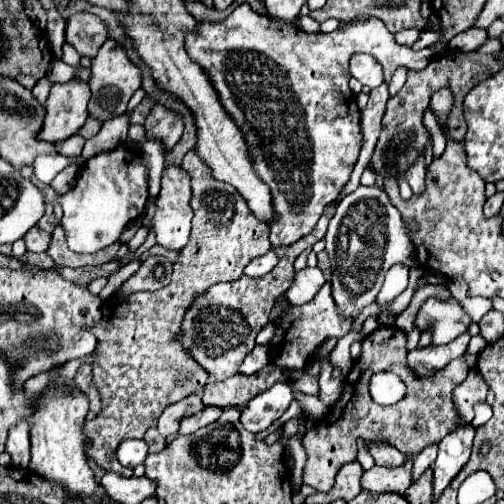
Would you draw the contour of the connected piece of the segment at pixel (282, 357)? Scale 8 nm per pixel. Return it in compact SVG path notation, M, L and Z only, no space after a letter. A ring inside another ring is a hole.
M326 283L320 289L320 293L314 297L314 301L310 301L306 305L294 306L286 300L281 317L274 321L274 327L276 327L274 337L268 343L270 361L272 361L272 365L276 365L280 369L306 369L310 365L310 361L314 359L318 347L324 343L324 339L344 337L350 331L350 325L352 325L352 319L342 317L336 309L330 283Z

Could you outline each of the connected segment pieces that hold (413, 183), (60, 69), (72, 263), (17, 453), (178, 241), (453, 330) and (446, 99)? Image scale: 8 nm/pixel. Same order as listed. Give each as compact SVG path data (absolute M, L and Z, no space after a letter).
M418 161L418 165L414 165L414 169L410 169L410 173L406 173L406 181L412 187L414 195L422 195L424 193L424 189L426 189L424 177L426 177L424 161Z
M54 59L46 71L46 77L50 79L50 83L66 83L68 79L74 77L74 69L70 65L66 65L60 59Z
M58 225L52 233L52 243L48 247L48 255L54 259L56 265L60 267L86 267L86 265L104 265L108 261L114 259L116 251L120 249L120 243L114 243L110 245L108 249L100 249L98 253L92 253L92 255L80 255L80 253L74 253L68 249L66 245L66 237L64 237L64 231L62 227Z
M18 421L10 427L8 439L6 439L6 453L12 457L12 465L18 469L26 469L30 463L30 433L28 423Z
M168 167L162 175L162 189L150 223L150 229L156 233L156 243L180 251L190 235L190 219L190 177L180 167Z
M430 297L420 307L414 325L424 331L432 331L432 345L444 345L466 333L472 319L456 299Z
M440 89L438 93L434 93L432 111L434 111L438 123L446 121L446 113L450 111L450 105L452 105L452 97L450 97L450 91L448 89Z

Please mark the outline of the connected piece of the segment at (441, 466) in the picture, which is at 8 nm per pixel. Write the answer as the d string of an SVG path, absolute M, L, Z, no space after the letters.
M458 427L440 441L438 457L436 457L436 463L432 465L434 501L442 495L442 491L450 485L450 481L458 475L458 471L470 459L472 441L474 441L474 427Z

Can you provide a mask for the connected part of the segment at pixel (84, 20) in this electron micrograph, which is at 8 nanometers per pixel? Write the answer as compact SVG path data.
M74 13L66 23L66 41L80 57L94 57L108 37L106 25L92 13Z

